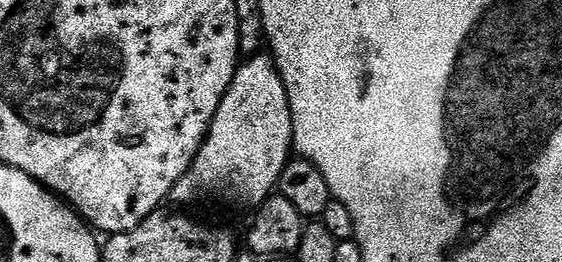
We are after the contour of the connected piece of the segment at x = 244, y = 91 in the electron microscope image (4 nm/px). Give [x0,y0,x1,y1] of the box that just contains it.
[172,53,293,205]

